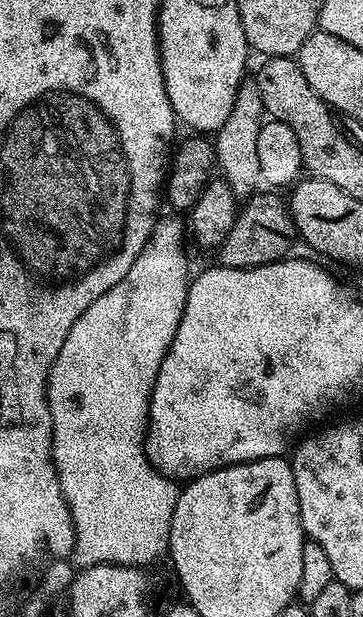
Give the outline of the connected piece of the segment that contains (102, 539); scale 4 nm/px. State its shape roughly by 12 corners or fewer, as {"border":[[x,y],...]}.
{"border":[[163,215],[46,383],[72,560],[168,552],[146,456],[192,279]]}

